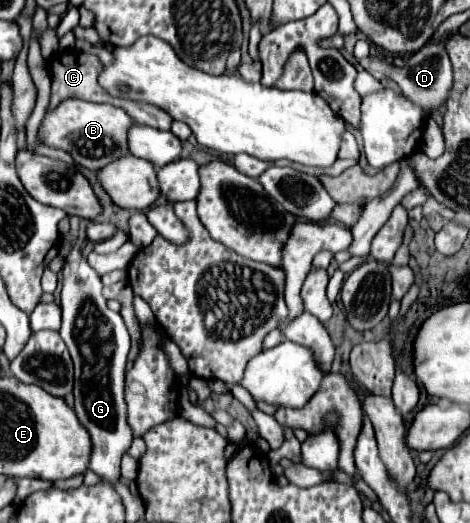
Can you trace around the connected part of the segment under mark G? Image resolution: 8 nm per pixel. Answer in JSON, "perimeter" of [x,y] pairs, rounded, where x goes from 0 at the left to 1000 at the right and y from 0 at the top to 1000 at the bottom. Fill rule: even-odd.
{"perimeter":[[[157,474],[136,497],[128,570],[128,642],[157,688],[157,784],[179,818],[191,826],[200,849],[191,899],[221,922],[247,929],[255,918],[255,876],[281,845],[281,822],[268,811],[264,772],[264,704],[277,669],[277,639],[264,608],[251,597],[230,593],[226,570],[217,566],[213,528],[166,474]]]}

